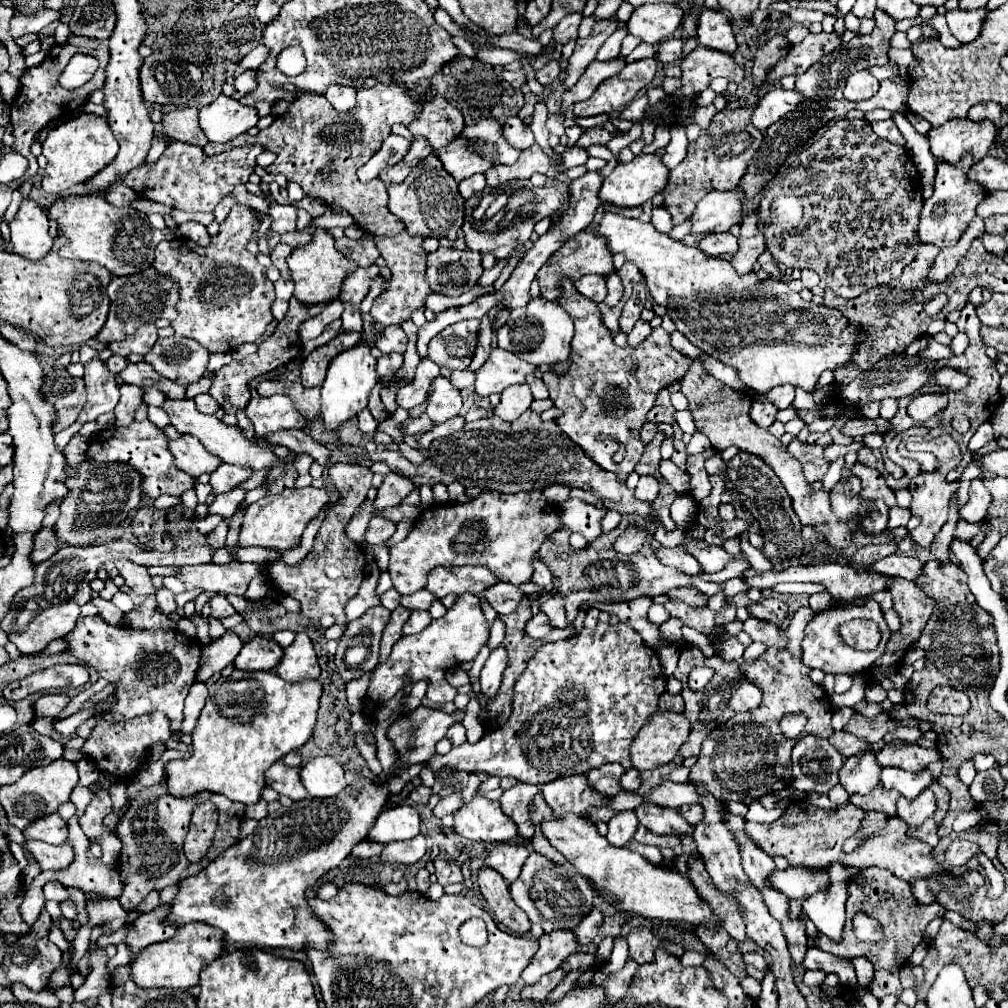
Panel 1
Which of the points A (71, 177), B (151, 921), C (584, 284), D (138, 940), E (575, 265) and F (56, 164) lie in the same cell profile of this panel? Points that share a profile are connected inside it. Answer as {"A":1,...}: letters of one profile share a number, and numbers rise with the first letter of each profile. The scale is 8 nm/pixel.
{"A":1,"B":2,"C":3,"D":2,"E":4,"F":1}

